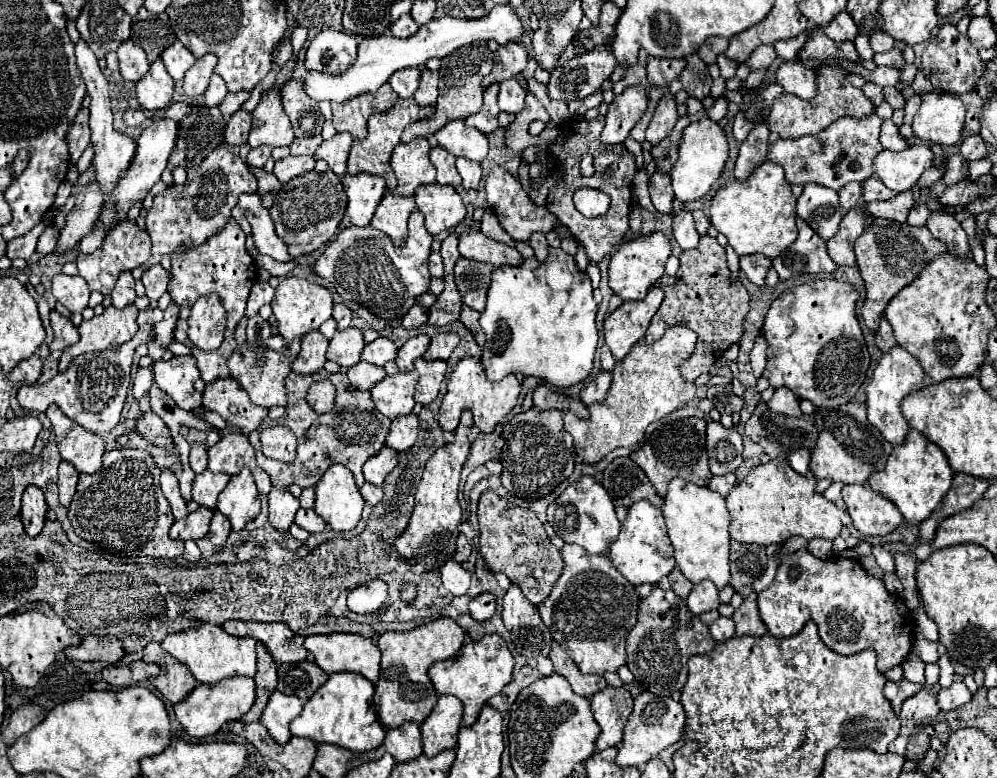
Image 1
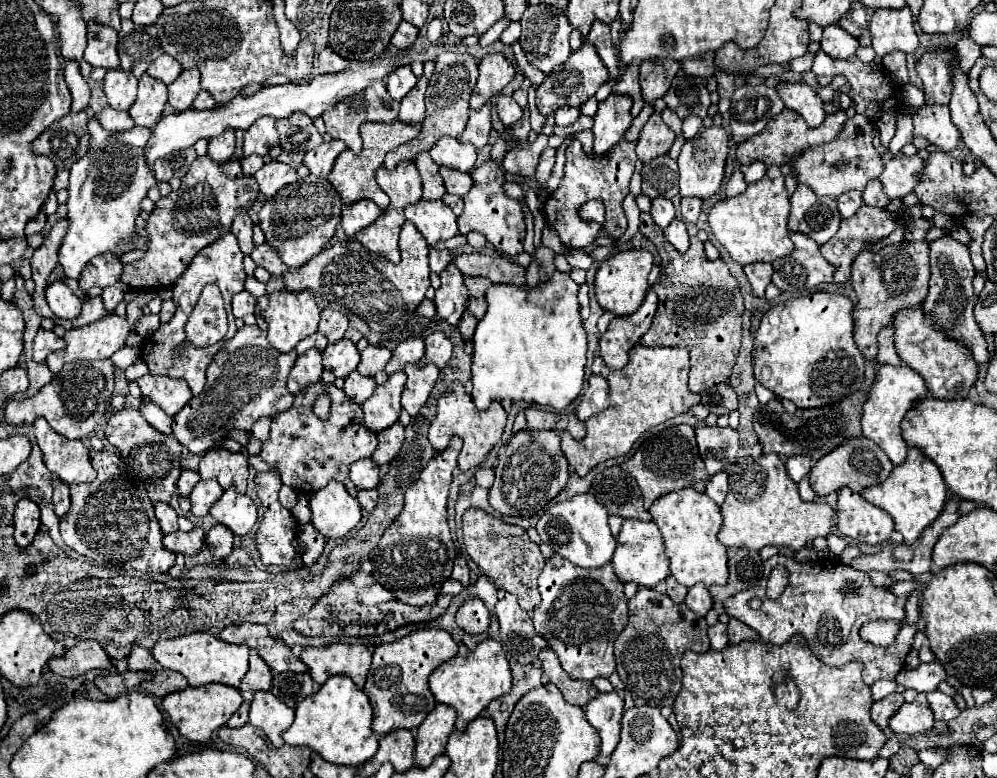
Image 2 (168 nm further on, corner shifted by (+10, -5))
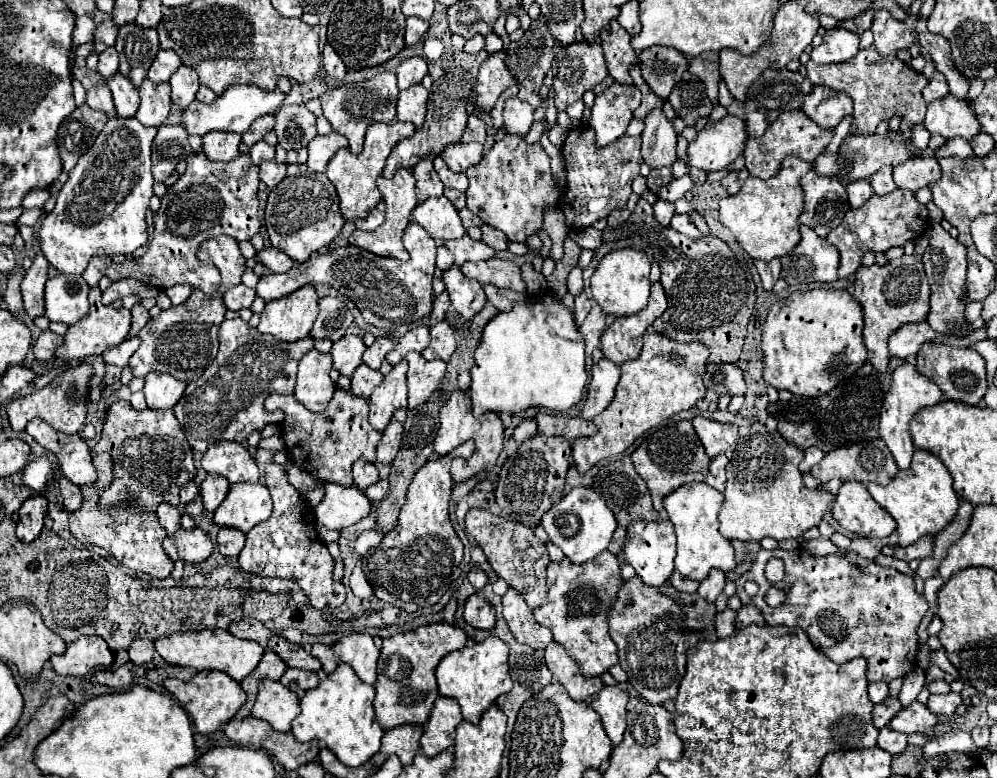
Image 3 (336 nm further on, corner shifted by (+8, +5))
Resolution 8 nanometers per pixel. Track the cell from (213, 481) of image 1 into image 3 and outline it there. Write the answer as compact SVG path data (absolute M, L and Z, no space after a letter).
M206 476L206 480L202 482L202 500L204 500L204 510L214 512L226 498L230 490L230 482L222 480L220 476Z

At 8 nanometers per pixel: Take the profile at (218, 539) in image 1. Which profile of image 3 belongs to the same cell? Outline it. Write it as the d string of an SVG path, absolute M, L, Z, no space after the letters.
M222 528L218 532L218 546L222 556L238 556L246 544L246 534L234 532L234 528Z

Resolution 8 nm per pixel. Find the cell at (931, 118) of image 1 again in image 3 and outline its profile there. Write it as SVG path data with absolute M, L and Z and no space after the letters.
M952 94L928 104L924 126L932 134L940 134L946 140L964 138L970 142L976 134L980 134L980 124L972 106Z

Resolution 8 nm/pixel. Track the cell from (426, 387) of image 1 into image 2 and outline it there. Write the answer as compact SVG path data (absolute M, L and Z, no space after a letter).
M408 364L404 368L408 380L402 392L402 408L410 414L416 416L420 412L420 408L426 404L434 382L438 378L438 368L428 364L428 366L416 366L416 364Z

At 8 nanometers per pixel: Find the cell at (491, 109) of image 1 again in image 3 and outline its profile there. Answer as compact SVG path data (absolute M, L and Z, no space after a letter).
M474 112L470 114L468 118L468 126L466 126L466 132L462 136L462 142L480 142L484 144L486 140L486 124L482 122L482 118L478 118Z

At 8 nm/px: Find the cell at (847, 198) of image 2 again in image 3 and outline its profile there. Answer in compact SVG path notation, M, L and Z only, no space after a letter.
M854 180L854 182L846 184L846 190L848 190L848 200L850 200L852 208L864 206L870 200L870 196L874 194L870 180Z

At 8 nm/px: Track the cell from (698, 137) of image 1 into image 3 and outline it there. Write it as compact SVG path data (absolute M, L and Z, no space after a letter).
M728 114L716 124L702 128L696 140L688 144L688 164L690 168L702 168L706 172L724 170L744 154L746 140L746 122Z

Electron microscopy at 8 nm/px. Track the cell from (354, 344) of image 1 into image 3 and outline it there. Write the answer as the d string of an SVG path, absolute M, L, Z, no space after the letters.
M346 334L342 340L334 342L334 346L332 346L330 354L334 358L334 368L342 376L352 376L354 370L362 364L364 350L366 350L366 346L364 346L360 336Z

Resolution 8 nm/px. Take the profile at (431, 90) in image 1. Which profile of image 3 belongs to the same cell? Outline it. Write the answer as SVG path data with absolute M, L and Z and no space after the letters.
M416 84L414 88L402 90L398 96L398 122L412 122L416 128L422 128L426 118L426 106L428 106L428 90L422 84Z

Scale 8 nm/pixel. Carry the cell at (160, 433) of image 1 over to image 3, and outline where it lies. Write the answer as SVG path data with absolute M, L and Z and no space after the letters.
M118 400L106 410L106 422L100 442L92 448L92 456L108 452L112 456L114 480L102 498L100 510L120 506L124 500L132 500L142 512L156 512L162 502L178 506L178 492L184 484L196 478L192 460L192 448L186 442L184 432L172 410L134 410L130 402Z

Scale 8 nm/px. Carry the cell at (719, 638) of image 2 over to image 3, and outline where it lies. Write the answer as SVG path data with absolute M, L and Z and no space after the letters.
M726 608L724 612L720 612L716 616L716 634L718 638L728 638L734 634L734 620L736 620L736 612Z

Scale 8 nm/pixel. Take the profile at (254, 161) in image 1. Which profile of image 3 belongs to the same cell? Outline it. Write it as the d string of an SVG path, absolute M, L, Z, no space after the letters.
M260 140L250 148L250 158L254 164L262 164L264 160L274 160L274 156L276 156L276 148L266 144L264 140Z

